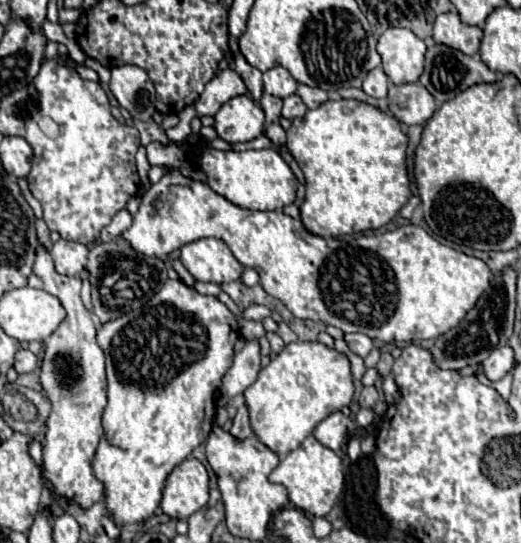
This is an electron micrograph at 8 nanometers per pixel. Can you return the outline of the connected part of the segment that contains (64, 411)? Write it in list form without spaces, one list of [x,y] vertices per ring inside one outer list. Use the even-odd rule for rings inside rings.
[[[42,247],[36,251],[34,273],[44,281],[44,291],[58,297],[66,309],[66,319],[44,343],[46,349],[40,367],[42,395],[52,405],[42,443],[42,477],[52,483],[52,489],[50,501],[42,507],[48,511],[48,517],[54,519],[58,515],[54,497],[74,501],[82,509],[88,509],[104,497],[104,487],[94,477],[90,463],[102,437],[100,419],[106,407],[106,373],[104,351],[96,343],[96,325],[92,321],[92,313],[82,305],[80,299],[80,279],[58,275],[54,271],[50,253],[46,253]]]

